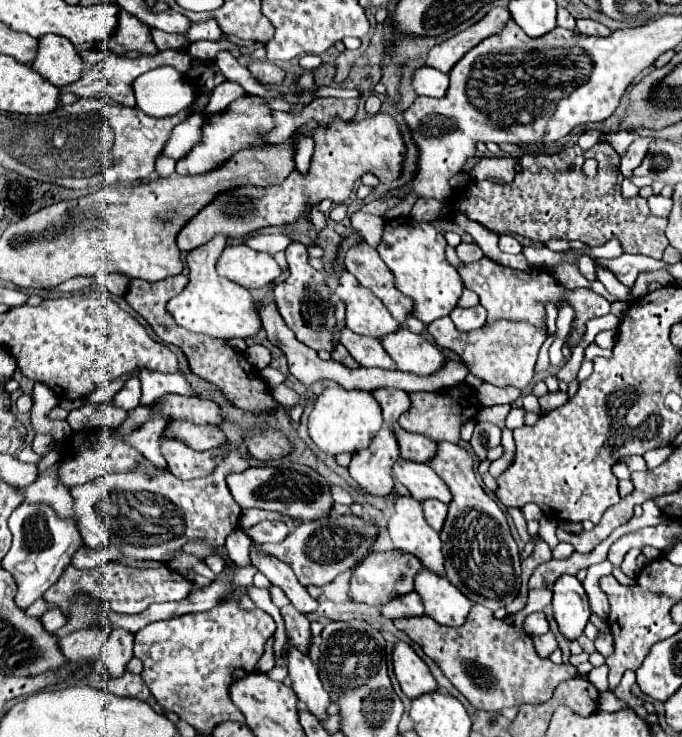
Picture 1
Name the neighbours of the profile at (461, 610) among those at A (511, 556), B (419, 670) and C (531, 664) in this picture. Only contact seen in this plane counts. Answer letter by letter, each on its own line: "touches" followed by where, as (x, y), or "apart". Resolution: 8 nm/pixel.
A: touches (459, 590)
B: apart
C: touches (447, 625)

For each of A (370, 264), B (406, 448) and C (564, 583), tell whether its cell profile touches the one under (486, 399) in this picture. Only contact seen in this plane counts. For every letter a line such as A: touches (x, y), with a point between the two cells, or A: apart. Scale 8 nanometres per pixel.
A: apart
B: apart
C: apart

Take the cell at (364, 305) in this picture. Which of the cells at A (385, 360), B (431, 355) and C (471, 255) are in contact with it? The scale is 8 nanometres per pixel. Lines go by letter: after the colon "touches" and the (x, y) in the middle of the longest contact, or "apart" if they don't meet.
A: touches (361, 335)
B: touches (391, 333)
C: apart

